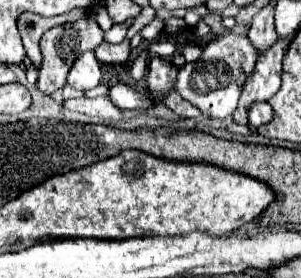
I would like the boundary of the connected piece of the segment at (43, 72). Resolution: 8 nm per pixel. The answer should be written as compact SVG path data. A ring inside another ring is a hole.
M82 18L82 20L76 20L76 22L60 24L60 26L46 30L46 34L42 36L44 62L42 62L42 68L40 68L40 74L38 74L38 82L36 82L38 90L46 96L52 96L56 90L60 90L66 84L66 76L68 76L74 60L82 52L88 52L88 50L94 52L102 42L104 42L104 32L94 18Z

